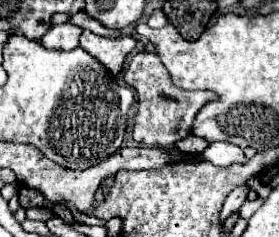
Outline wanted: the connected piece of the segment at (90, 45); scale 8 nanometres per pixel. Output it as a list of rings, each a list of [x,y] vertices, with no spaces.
[[[89,30],[81,34],[79,46],[87,50],[93,58],[97,58],[113,76],[119,74],[125,56],[135,48],[137,40],[131,36],[117,36],[117,38],[103,38]]]

